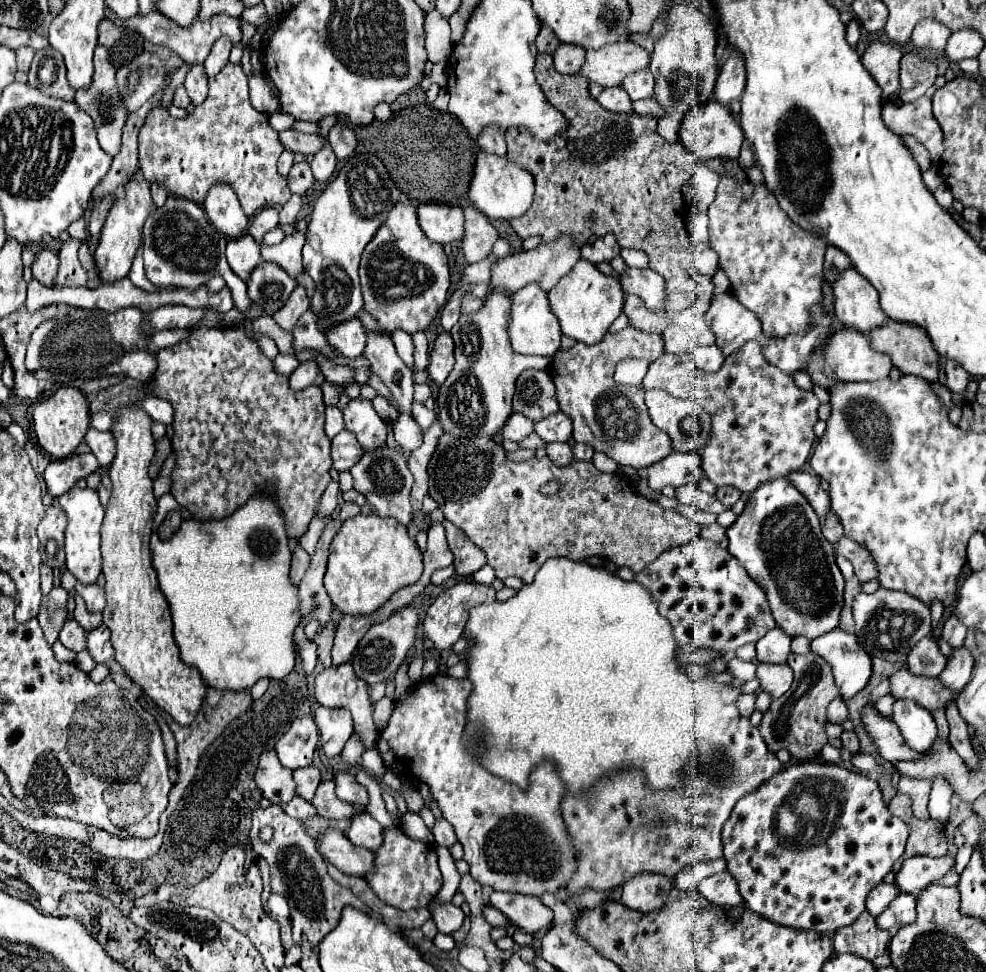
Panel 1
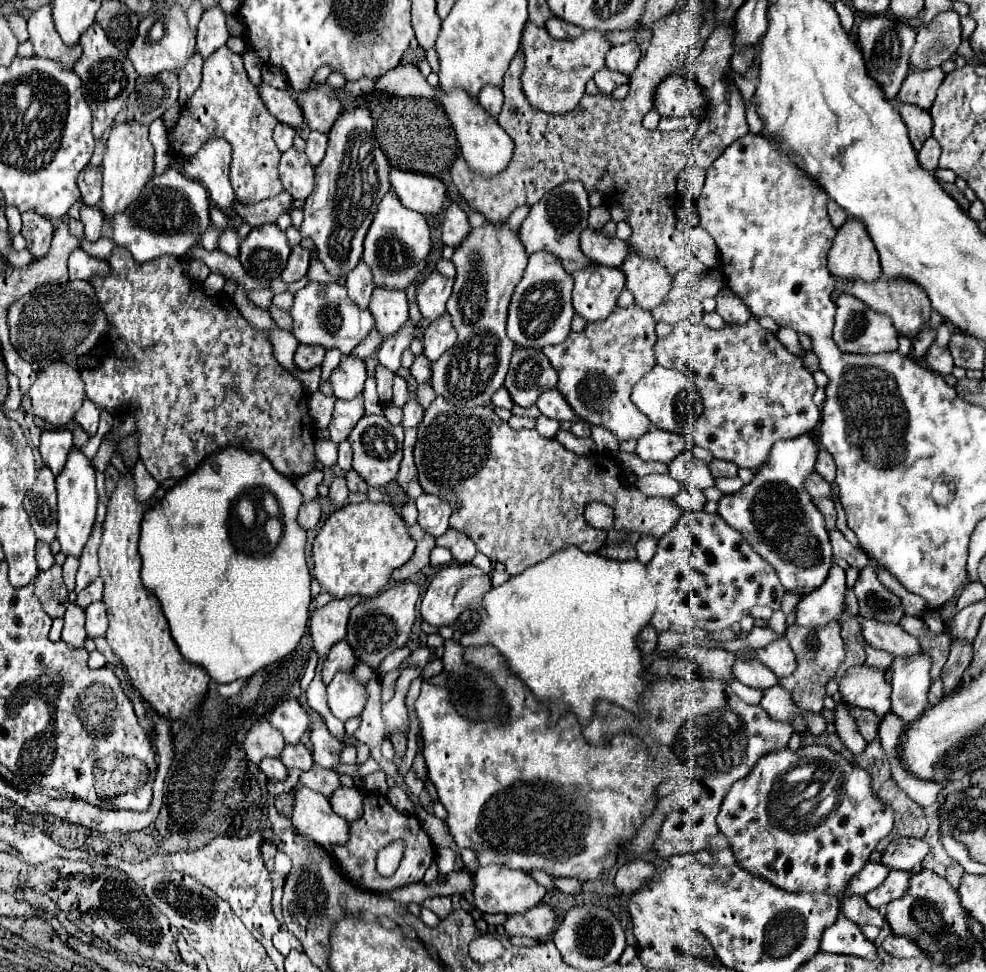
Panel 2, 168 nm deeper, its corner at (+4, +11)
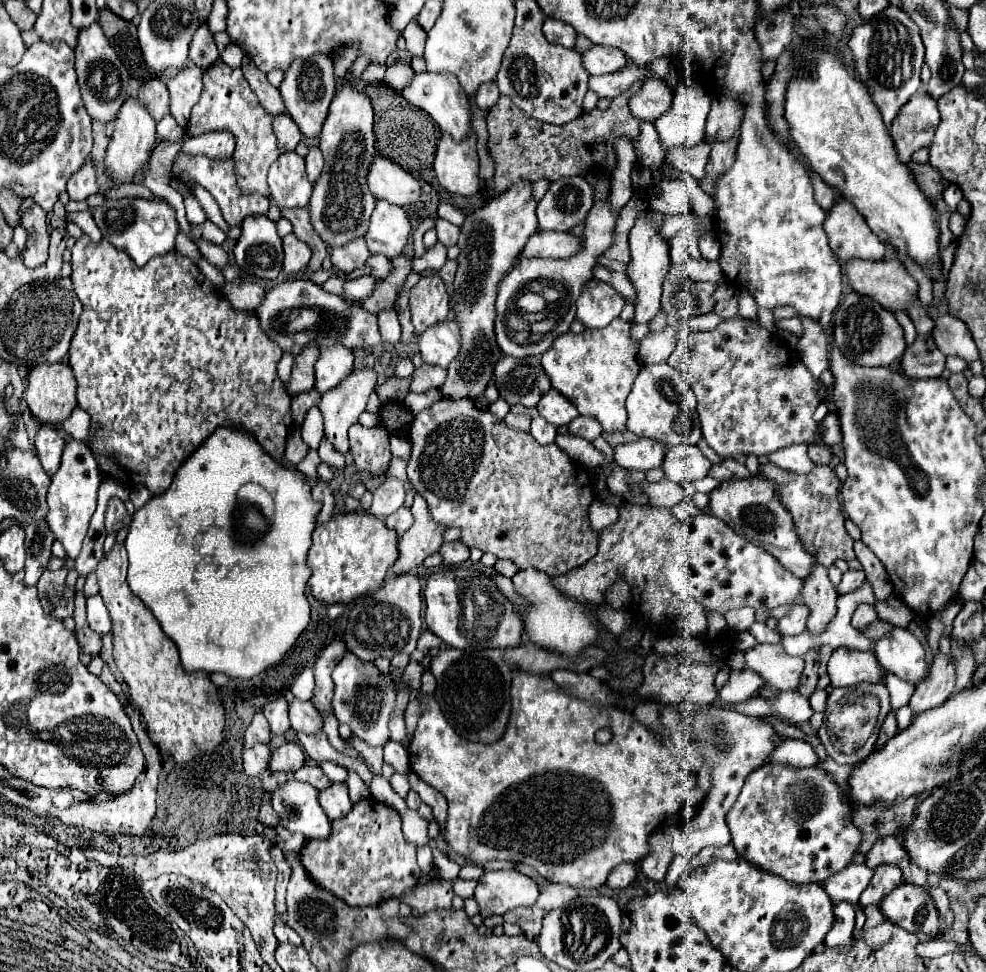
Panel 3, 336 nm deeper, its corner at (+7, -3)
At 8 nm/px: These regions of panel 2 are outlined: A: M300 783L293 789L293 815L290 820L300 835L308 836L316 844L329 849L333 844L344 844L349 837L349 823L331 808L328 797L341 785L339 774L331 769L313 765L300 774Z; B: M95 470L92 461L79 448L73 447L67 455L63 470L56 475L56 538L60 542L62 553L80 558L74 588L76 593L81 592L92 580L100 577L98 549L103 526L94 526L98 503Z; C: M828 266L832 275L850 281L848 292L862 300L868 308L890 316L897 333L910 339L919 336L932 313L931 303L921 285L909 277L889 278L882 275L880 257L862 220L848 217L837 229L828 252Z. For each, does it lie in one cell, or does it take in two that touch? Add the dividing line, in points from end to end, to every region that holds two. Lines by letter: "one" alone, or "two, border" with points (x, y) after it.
A: two, border (299, 784), (307, 785), (327, 797)
B: two, border (93, 524), (86, 541), (79, 557)
C: two, border (882, 275), (872, 280), (863, 280), (857, 277), (850, 281)

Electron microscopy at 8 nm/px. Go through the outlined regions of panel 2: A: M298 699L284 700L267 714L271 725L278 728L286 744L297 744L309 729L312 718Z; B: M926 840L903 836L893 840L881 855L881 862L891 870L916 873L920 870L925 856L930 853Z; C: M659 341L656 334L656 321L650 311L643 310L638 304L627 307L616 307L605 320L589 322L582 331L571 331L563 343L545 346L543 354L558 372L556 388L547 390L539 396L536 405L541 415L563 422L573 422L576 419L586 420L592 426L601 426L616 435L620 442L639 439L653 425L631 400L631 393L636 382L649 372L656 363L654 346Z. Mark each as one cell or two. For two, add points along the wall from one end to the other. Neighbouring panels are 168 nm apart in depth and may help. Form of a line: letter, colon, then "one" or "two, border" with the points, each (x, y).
A: one
B: one
C: two, border (556, 387), (568, 403), (578, 418)

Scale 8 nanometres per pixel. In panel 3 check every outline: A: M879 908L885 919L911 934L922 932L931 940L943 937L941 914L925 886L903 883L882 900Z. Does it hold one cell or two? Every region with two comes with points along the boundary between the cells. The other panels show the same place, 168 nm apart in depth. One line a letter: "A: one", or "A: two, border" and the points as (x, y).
A: one

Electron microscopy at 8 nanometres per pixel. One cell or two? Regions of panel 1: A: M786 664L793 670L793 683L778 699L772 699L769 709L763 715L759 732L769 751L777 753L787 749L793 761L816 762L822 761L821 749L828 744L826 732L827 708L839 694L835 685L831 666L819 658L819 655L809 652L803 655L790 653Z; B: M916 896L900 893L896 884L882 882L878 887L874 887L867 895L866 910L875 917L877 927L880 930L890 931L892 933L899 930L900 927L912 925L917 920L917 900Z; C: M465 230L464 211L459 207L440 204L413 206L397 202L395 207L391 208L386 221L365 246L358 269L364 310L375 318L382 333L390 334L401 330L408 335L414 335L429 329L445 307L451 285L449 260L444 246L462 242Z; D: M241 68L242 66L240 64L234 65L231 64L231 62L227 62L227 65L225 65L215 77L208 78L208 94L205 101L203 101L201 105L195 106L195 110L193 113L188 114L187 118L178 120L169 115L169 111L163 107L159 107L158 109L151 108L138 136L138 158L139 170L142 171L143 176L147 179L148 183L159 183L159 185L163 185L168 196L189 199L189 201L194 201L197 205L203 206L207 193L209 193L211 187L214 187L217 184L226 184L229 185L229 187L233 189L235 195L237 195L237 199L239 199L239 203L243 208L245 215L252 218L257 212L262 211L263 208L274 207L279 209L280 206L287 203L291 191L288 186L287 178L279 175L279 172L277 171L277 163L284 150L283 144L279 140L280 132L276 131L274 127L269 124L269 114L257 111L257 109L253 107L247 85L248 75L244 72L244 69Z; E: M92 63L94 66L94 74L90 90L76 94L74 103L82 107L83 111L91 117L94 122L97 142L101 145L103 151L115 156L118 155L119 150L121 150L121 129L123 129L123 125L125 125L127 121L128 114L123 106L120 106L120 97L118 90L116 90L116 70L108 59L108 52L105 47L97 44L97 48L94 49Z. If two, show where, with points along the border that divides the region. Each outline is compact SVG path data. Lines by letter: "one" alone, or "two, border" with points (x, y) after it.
A: one
B: two, border (899, 892), (882, 913), (875, 918)
C: two, border (416, 206), (416, 215), (421, 230), (432, 241), (438, 242), (443, 246)
D: one
E: one

